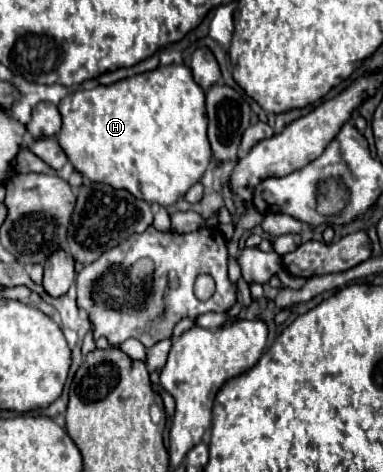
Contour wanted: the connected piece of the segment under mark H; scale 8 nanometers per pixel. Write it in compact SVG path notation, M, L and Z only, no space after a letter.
M159 65L153 71L115 81L111 85L77 89L61 99L59 113L63 117L63 127L57 135L57 141L75 169L89 181L125 189L147 203L159 203L163 207L173 205L203 177L211 161L205 123L205 93L195 83L191 69L185 65Z

